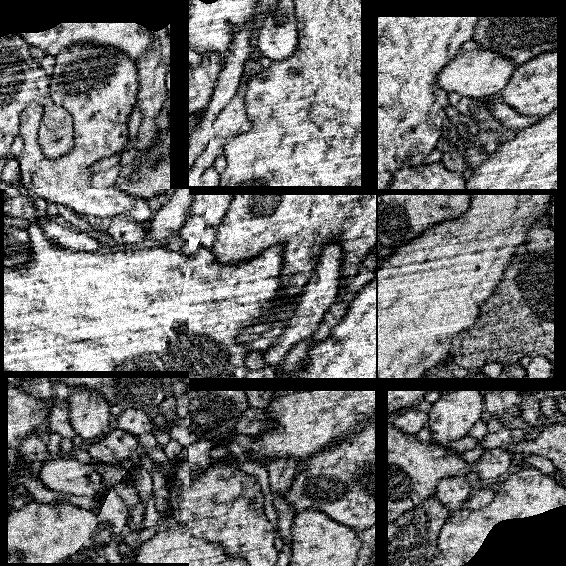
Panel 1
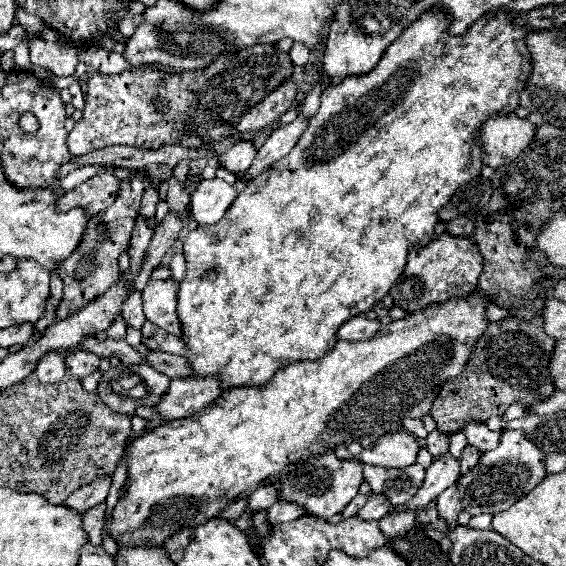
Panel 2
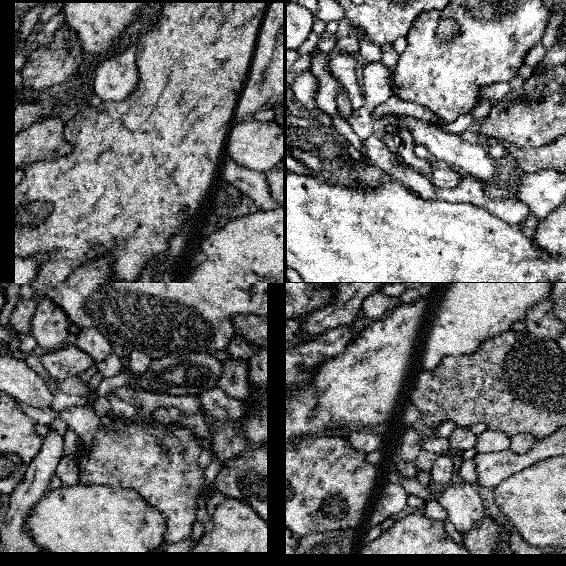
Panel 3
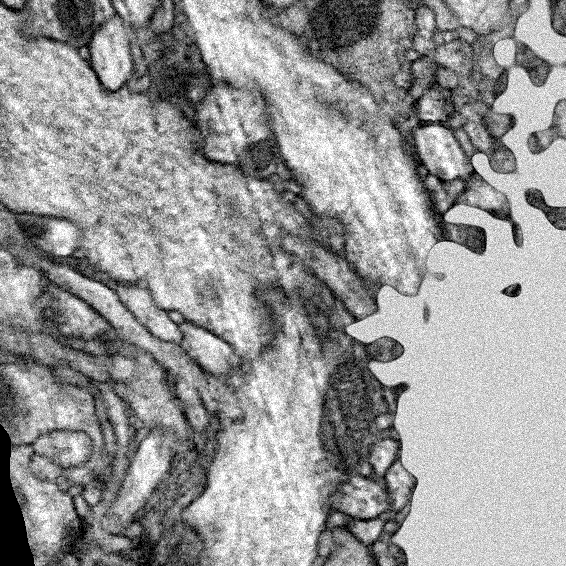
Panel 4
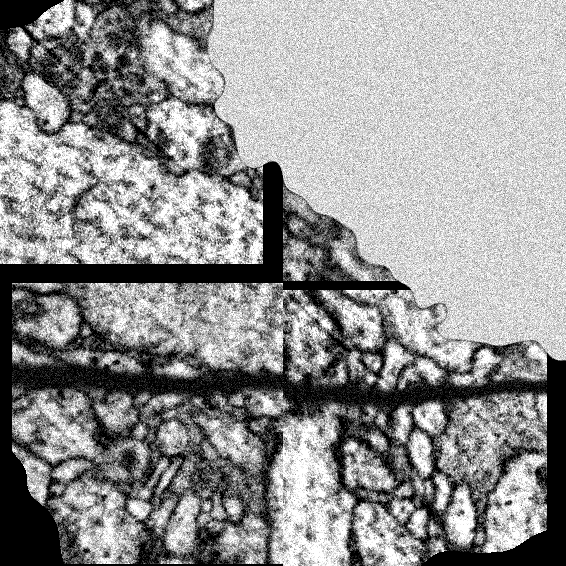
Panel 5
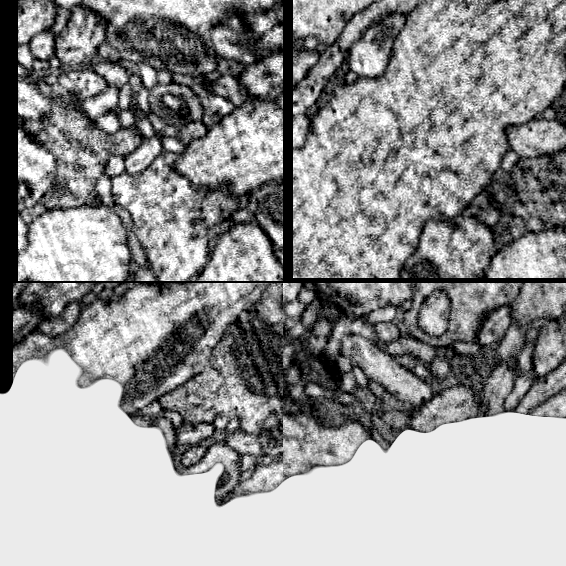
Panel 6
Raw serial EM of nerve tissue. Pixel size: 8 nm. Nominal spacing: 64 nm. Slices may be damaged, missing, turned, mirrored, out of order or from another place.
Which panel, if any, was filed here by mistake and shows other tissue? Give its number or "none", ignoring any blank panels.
none

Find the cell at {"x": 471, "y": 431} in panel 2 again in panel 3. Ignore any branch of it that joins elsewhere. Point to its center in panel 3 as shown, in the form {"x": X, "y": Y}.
{"x": 521, "y": 444}

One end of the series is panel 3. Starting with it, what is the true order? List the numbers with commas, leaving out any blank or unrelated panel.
3, 1, 4, 6, 5, 2

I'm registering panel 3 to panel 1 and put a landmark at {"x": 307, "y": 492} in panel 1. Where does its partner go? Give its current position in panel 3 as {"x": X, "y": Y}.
{"x": 241, "y": 481}

